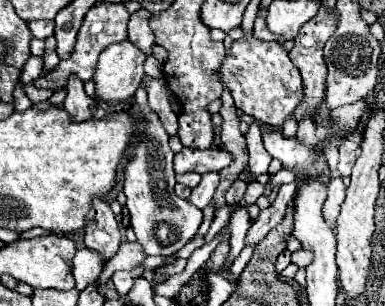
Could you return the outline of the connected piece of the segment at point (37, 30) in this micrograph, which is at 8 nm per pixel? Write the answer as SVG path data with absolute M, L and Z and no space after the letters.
M35 20L35 22L29 22L29 30L35 38L45 40L47 36L53 36L55 24L53 24L53 20Z

